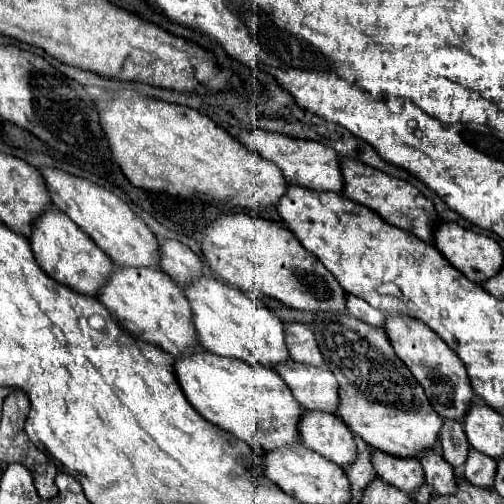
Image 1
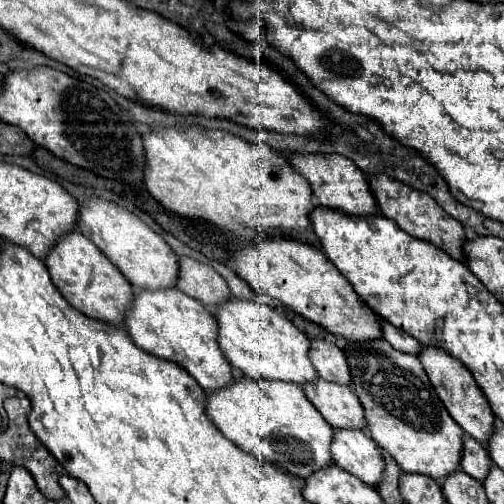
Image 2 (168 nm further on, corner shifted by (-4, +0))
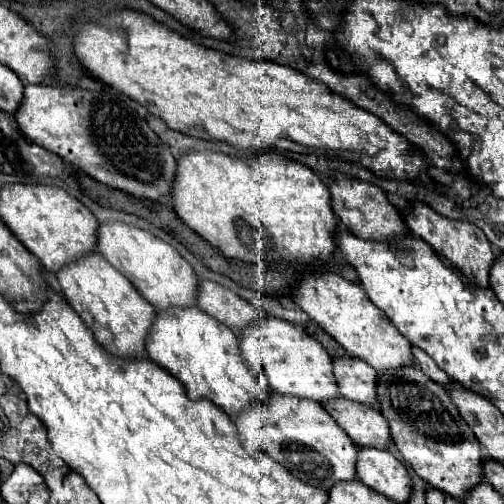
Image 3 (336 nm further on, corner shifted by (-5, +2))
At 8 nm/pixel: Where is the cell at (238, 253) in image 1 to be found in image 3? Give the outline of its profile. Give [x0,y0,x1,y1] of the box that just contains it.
[291,273,415,373]

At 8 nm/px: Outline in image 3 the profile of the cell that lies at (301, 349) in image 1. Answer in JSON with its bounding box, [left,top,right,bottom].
[333,357,377,407]

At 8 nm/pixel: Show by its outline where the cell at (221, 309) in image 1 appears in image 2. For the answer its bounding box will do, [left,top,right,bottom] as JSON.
[214,297,318,385]

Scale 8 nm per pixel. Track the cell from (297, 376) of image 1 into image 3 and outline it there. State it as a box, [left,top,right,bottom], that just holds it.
[325,397,391,449]

